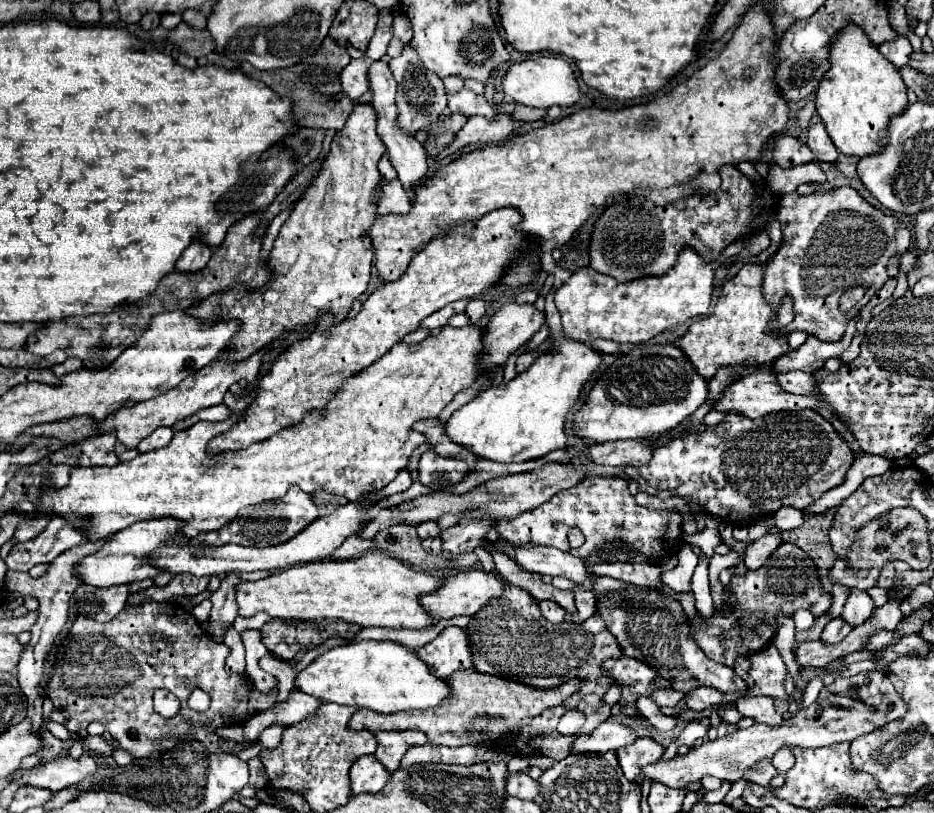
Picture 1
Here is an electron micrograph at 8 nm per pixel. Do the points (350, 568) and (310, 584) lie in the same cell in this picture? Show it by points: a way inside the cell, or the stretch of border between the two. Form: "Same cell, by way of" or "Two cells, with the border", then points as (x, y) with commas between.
Same cell, by way of (310, 582)

